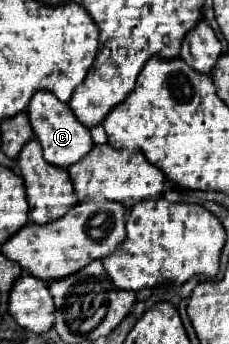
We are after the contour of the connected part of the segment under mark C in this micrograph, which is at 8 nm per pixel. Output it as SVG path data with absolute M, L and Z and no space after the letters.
M36 91L36 95L30 99L30 105L28 105L28 117L34 129L34 135L44 149L44 159L52 165L68 167L80 161L94 145L90 131L82 123L78 123L70 107L66 103L60 103L60 99L56 99L56 95L52 95L50 91Z

